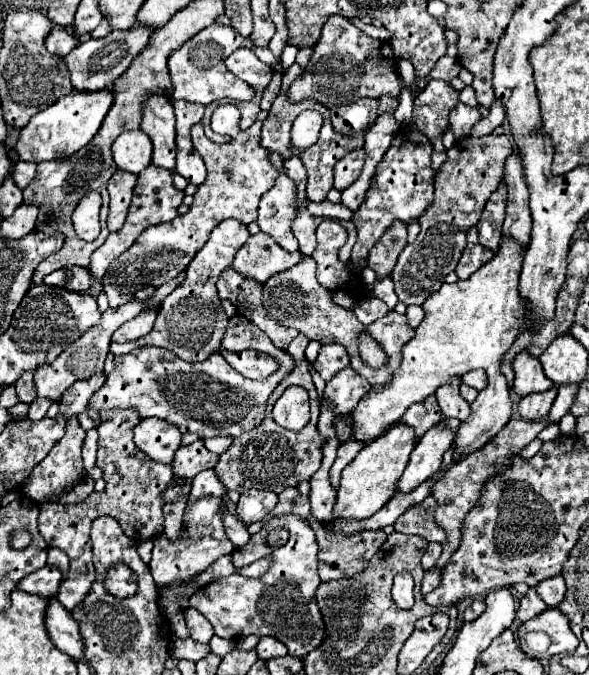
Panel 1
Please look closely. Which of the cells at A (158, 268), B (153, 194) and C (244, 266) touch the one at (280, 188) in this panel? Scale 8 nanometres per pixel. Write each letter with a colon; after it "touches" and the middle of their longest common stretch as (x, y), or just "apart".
A: touches (270, 188)
B: apart
C: touches (278, 242)

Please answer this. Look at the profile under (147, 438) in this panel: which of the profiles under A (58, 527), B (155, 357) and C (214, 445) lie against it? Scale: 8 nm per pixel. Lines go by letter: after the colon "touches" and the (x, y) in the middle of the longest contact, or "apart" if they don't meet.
A: touches (144, 451)
B: touches (164, 420)
C: apart

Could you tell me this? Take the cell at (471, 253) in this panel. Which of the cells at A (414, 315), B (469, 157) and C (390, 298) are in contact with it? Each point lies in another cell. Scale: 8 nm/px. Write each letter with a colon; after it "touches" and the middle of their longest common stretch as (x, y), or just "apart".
A: apart
B: touches (461, 256)
C: apart

